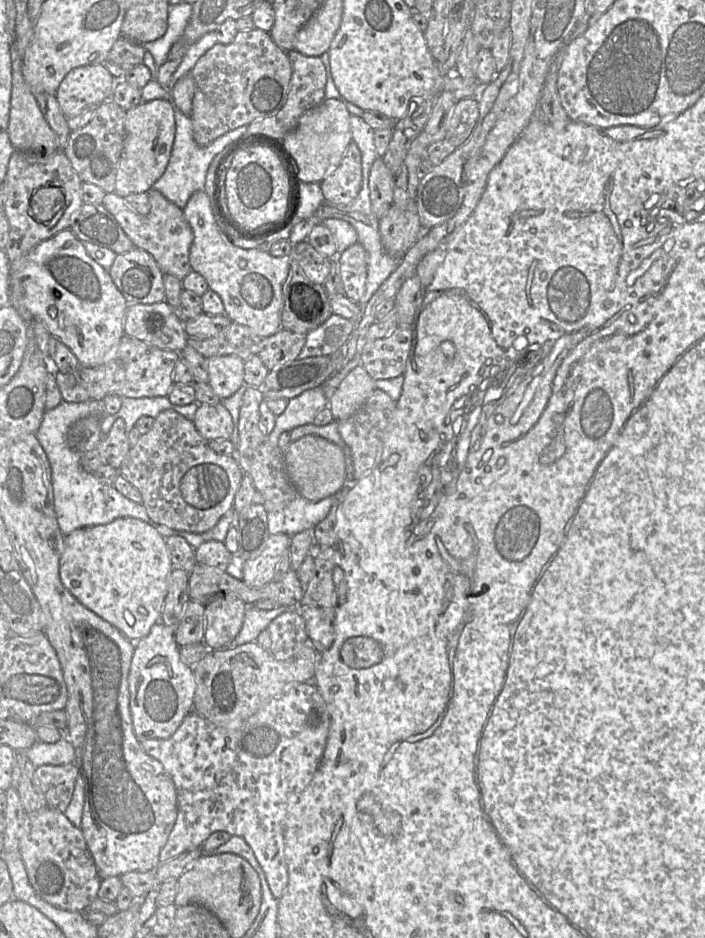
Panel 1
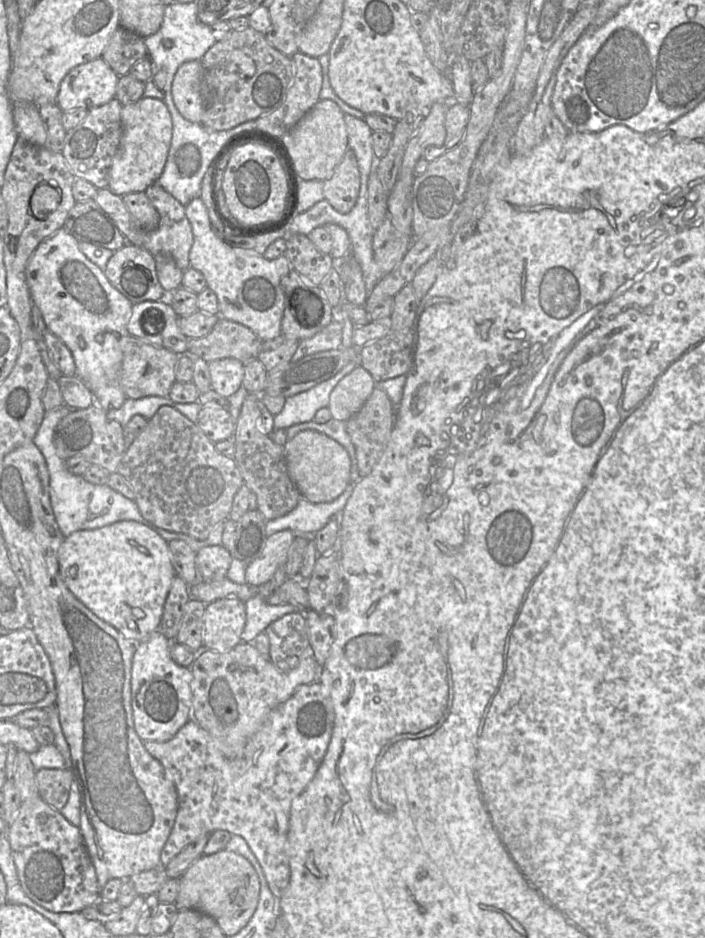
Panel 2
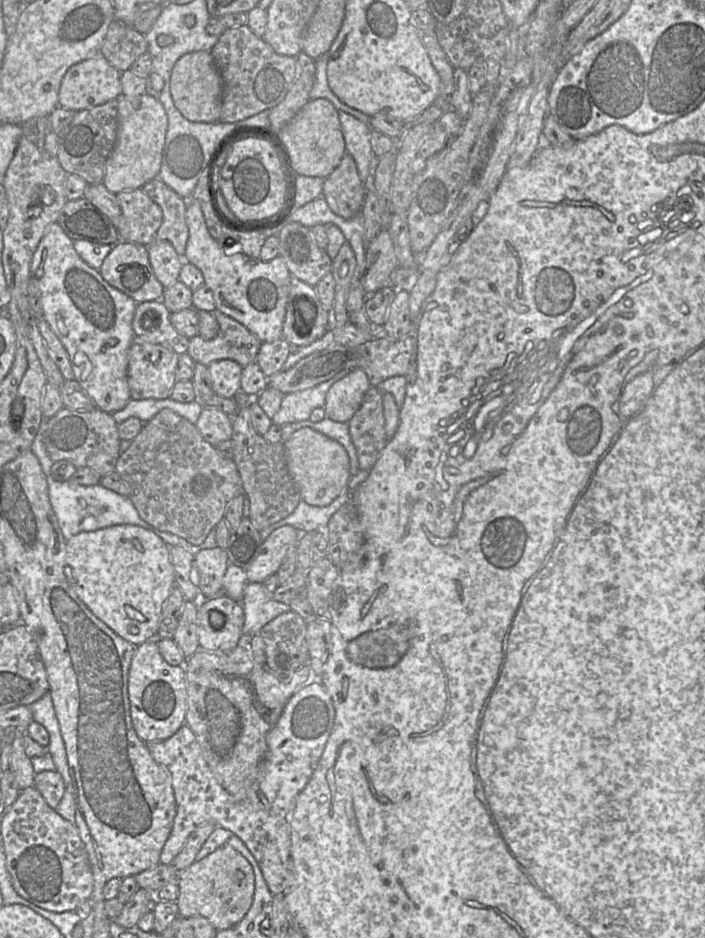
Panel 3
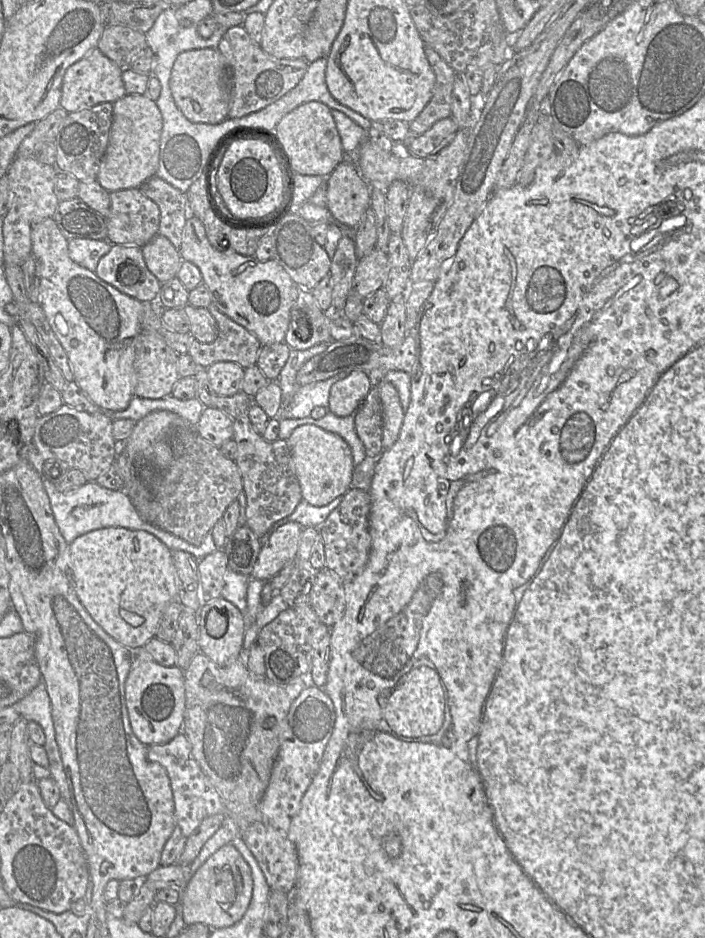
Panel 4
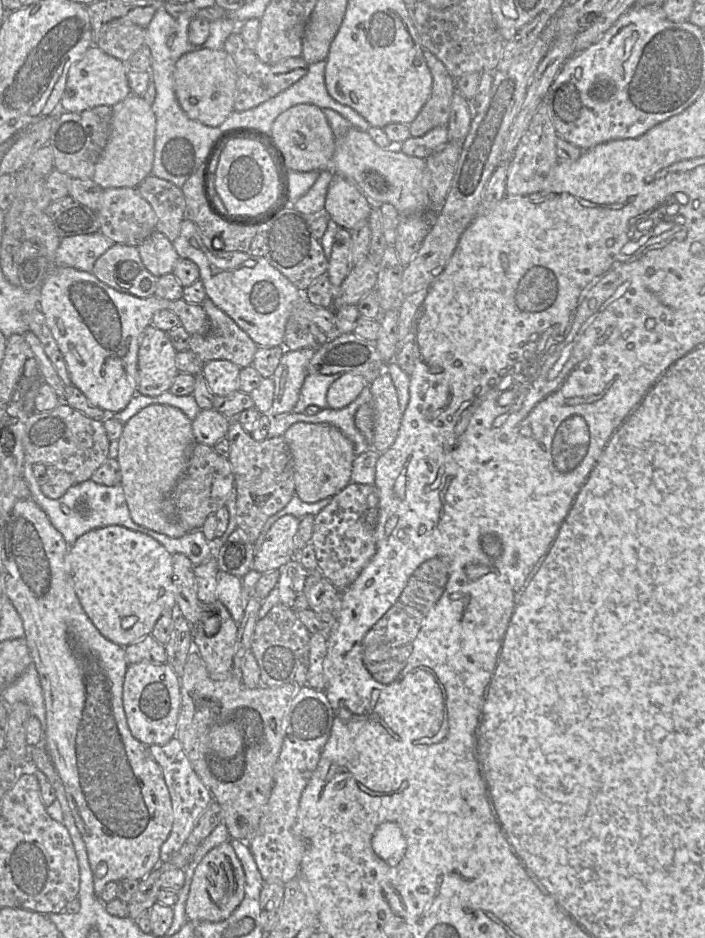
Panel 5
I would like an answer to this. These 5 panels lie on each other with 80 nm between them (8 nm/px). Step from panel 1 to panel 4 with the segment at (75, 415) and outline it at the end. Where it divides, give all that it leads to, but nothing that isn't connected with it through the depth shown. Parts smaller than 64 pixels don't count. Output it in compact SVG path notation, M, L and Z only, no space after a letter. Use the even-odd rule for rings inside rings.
M34 445L30 447L28 461L32 464L36 472L42 477L44 488L50 499L50 505L56 524L60 530L61 535L68 544L72 543L77 537L93 530L106 527L123 527L130 530L144 530L158 538L169 548L170 551L182 550L188 552L193 555L197 561L213 553L217 549L211 532L205 536L204 540L199 546L194 546L185 540L169 532L161 530L151 523L143 520L124 490L110 490L100 486L95 481L90 481L68 492L59 492L55 484L43 477L42 468L45 460Z

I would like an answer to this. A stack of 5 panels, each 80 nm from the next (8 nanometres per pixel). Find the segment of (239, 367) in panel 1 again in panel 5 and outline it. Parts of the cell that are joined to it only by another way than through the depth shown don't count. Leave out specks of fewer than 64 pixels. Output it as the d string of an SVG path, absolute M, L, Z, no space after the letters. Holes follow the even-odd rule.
M212 360L204 364L202 375L215 396L227 396L239 390L240 369L228 360Z

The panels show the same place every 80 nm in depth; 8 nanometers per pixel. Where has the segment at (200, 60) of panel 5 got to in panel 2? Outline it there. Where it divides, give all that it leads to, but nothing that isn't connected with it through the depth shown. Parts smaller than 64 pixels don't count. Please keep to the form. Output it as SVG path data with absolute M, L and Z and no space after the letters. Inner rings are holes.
M200 60L182 63L172 82L172 97L181 115L194 123L200 123L204 112L201 94L203 67Z

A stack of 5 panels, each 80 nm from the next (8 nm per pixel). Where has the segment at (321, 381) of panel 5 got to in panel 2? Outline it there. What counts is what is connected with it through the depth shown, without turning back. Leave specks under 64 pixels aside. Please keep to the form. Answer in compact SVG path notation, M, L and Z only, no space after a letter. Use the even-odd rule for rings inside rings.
M360 359L346 364L336 375L316 386L286 398L281 412L274 416L274 429L287 429L292 425L312 421L316 412L329 404L330 394L336 384L355 367Z

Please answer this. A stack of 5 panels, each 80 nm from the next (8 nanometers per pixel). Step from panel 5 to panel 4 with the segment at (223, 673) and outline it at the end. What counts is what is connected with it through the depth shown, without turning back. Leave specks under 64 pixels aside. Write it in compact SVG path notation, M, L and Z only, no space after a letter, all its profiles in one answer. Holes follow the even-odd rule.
M218 597L202 602L198 616L198 650L220 667L227 667L235 662L243 649L245 636L245 616L228 600ZM214 608L225 610L228 626L220 638L213 638L206 631L208 612Z

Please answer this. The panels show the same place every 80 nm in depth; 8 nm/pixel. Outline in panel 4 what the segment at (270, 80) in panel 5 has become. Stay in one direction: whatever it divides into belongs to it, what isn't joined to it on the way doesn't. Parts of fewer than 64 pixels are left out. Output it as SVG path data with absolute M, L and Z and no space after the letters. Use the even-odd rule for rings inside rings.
M242 25L229 27L217 49L224 56L231 76L230 118L257 112L280 99L301 81L309 65L303 58L278 59L268 55Z

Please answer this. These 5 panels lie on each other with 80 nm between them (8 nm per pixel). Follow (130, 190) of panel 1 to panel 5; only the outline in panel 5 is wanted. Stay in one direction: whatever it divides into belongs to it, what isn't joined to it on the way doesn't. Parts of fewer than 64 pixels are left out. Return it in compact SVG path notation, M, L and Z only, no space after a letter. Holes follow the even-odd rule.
M130 94L112 107L111 132L95 165L92 180L103 190L136 188L151 174L154 161L156 117L143 96Z

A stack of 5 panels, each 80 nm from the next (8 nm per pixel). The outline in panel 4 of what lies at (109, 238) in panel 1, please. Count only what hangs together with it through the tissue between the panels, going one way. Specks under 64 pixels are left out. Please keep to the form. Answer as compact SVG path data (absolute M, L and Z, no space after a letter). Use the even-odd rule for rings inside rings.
M78 197L59 202L53 219L67 240L107 240L107 219Z

